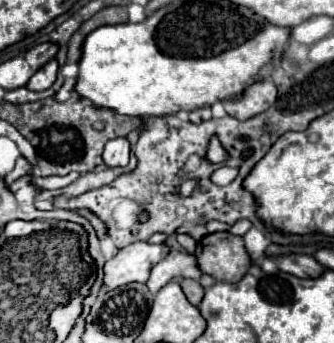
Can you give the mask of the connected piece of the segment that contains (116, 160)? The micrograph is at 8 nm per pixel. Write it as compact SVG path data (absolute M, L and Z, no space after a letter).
M117 137L117 139L111 139L105 145L103 161L105 161L107 167L127 167L129 155L131 155L129 139L127 137Z

